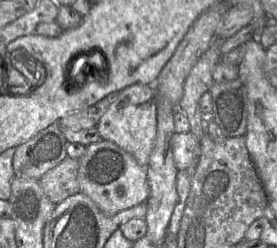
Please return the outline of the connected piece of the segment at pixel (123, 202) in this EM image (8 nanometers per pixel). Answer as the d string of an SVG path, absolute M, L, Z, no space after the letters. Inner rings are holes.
M107 140L91 143L78 161L80 193L87 195L104 214L112 216L146 202L149 196L146 168L115 143Z

